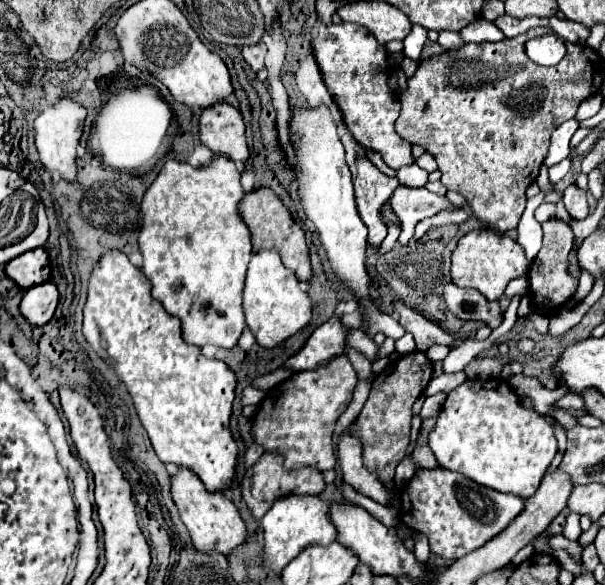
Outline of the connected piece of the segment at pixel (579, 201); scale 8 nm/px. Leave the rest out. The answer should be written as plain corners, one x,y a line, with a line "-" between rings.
569,185
563,191
563,203
565,209
569,211
569,215
573,219
585,219
589,215
589,207
587,207
587,193
581,191
577,185

